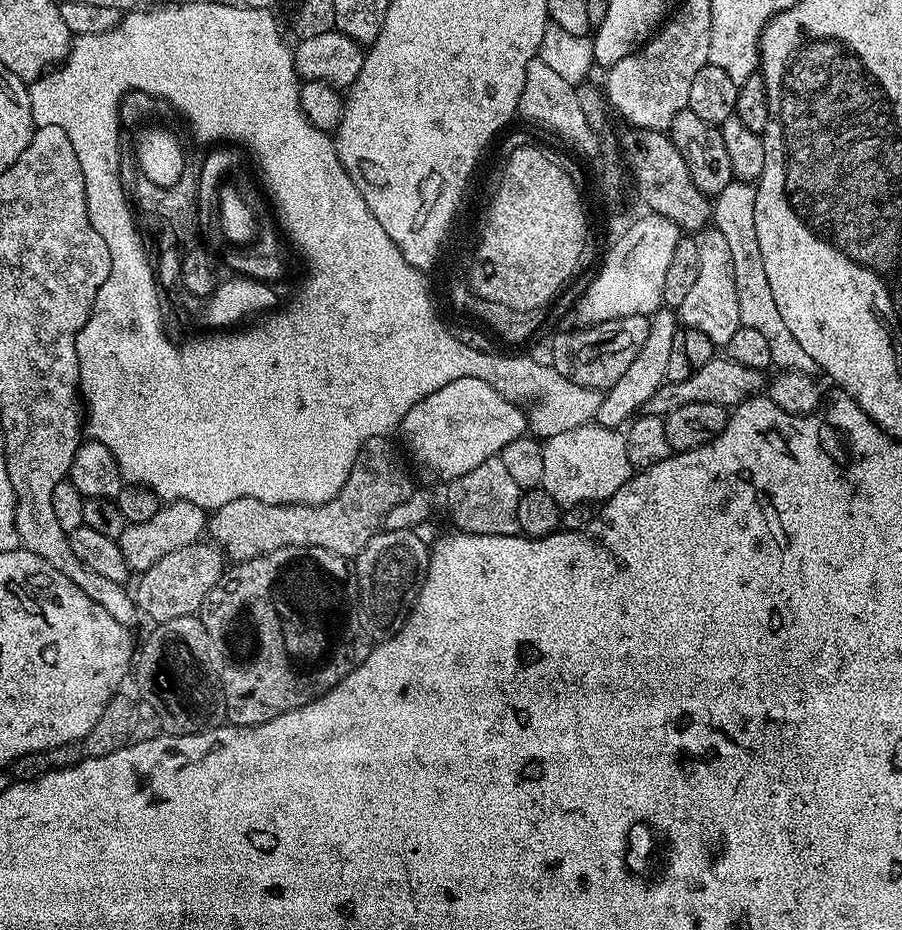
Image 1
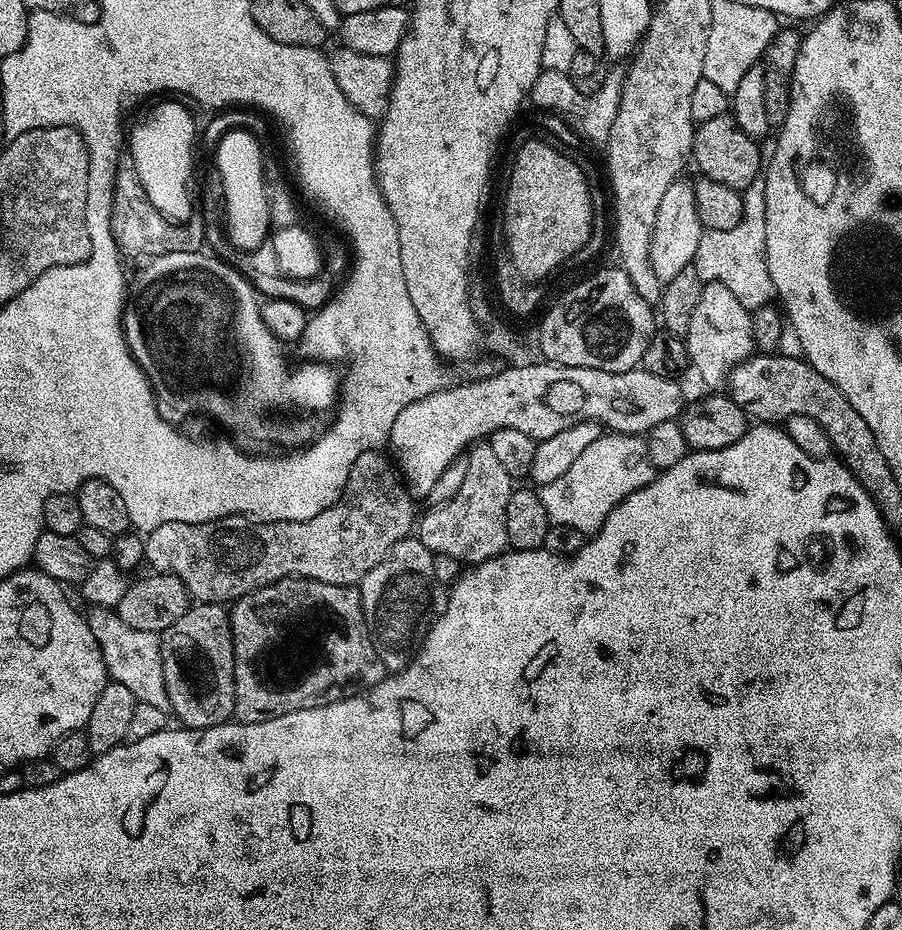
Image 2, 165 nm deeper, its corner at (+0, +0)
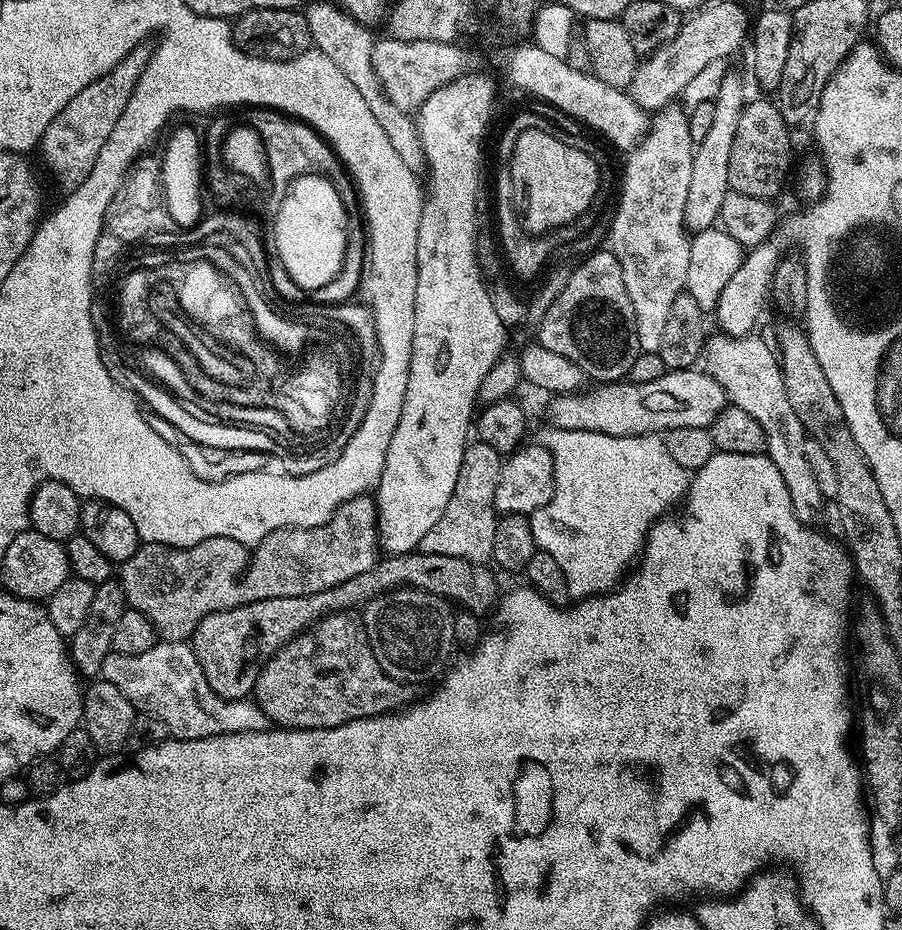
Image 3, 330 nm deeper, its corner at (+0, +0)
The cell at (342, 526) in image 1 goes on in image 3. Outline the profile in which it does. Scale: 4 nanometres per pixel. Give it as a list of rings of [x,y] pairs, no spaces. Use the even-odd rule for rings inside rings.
[[[365,494],[355,496],[344,503],[341,508],[332,516],[328,523],[317,528],[283,528],[271,532],[261,544],[255,545],[251,549],[252,557],[248,560],[249,545],[242,542],[234,542],[234,538],[206,538],[206,542],[198,542],[189,548],[171,548],[165,544],[146,544],[141,543],[140,548],[130,559],[124,561],[118,568],[118,579],[124,591],[124,603],[131,611],[140,612],[154,626],[157,637],[161,641],[179,640],[187,641],[202,622],[212,612],[230,610],[234,606],[246,606],[250,602],[262,602],[266,598],[290,598],[291,596],[309,596],[318,594],[318,590],[330,590],[342,582],[350,582],[350,578],[358,578],[358,574],[366,574],[371,568],[376,566],[376,561],[381,559],[382,549],[380,547],[380,530],[378,527],[378,513],[376,510],[375,499],[371,495]]]

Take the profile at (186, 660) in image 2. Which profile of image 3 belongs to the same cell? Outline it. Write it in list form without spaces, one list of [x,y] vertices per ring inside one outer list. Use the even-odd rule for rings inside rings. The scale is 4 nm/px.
[[[419,550],[397,556],[388,554],[377,560],[376,566],[366,574],[358,574],[358,578],[350,578],[350,582],[342,582],[330,590],[318,590],[318,594],[266,598],[262,602],[250,602],[246,606],[212,612],[202,618],[202,622],[198,622],[190,637],[192,652],[202,666],[202,674],[206,674],[206,682],[210,682],[216,694],[227,700],[243,700],[253,695],[262,665],[283,644],[288,644],[324,616],[359,609],[376,597],[405,586],[441,596],[453,605],[461,604],[472,612],[491,613],[498,604],[495,574],[488,564],[446,558],[446,554],[426,554]]]

